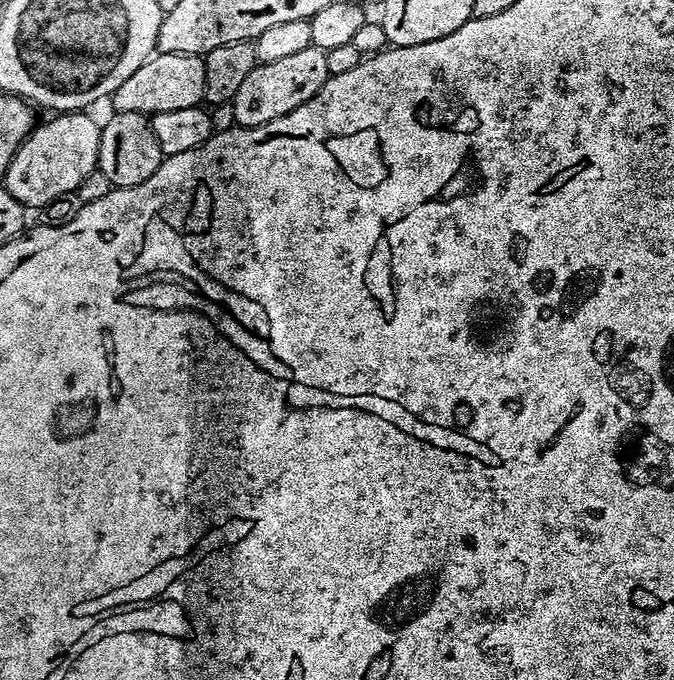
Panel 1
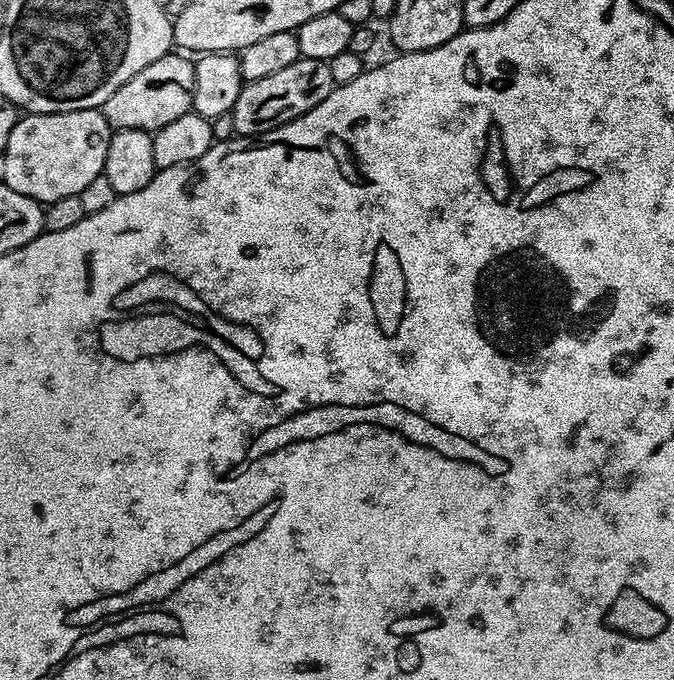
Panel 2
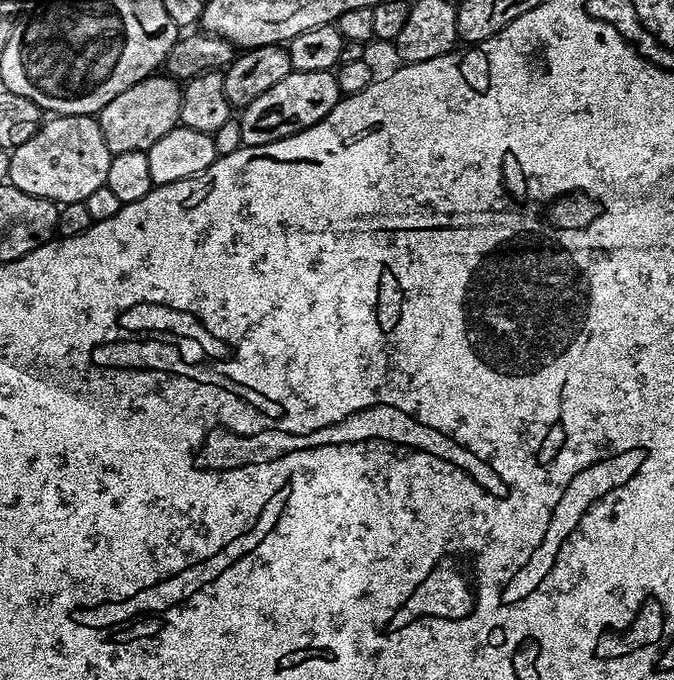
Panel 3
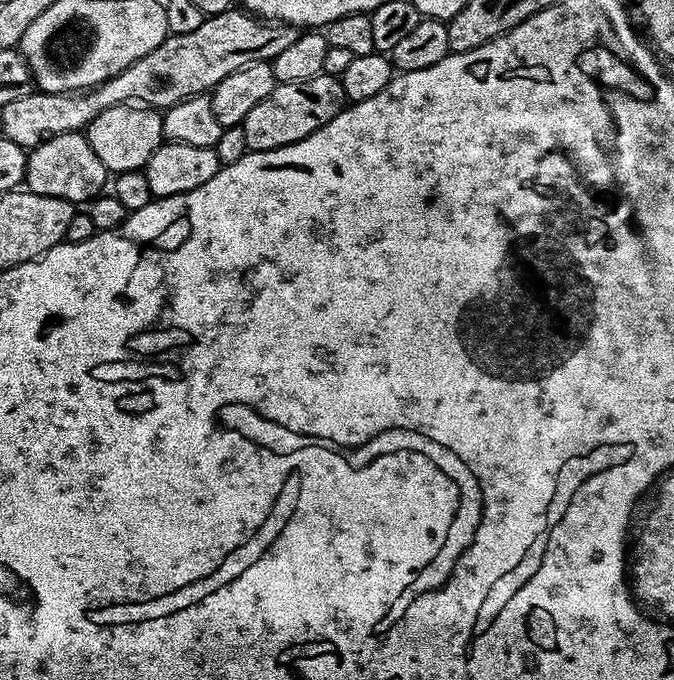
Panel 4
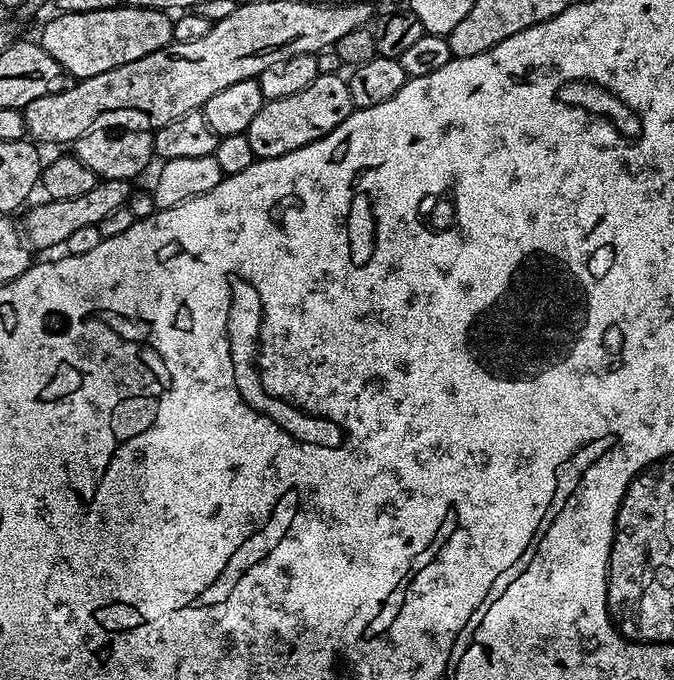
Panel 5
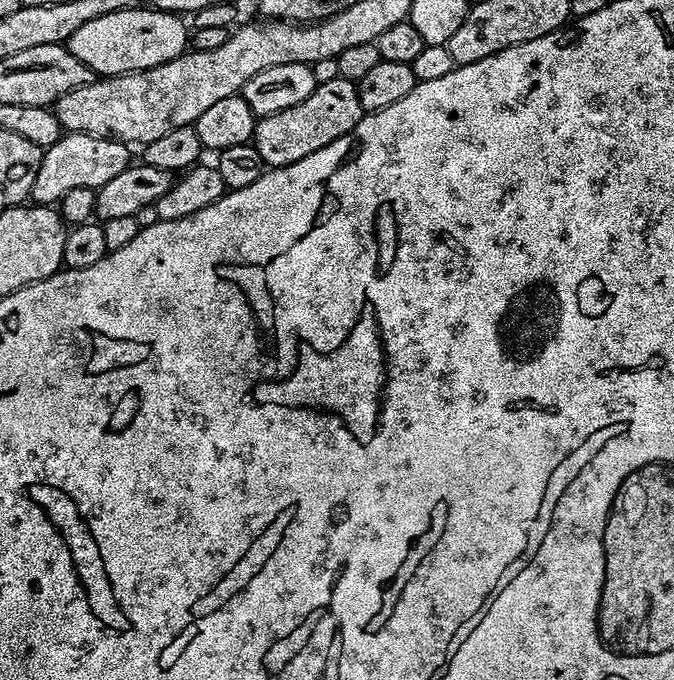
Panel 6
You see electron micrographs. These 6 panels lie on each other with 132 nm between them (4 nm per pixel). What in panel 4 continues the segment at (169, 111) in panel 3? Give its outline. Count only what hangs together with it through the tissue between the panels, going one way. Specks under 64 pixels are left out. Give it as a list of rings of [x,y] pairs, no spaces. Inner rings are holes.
[[[129,102],[102,110],[98,118],[89,122],[86,135],[90,146],[94,146],[94,154],[98,154],[109,173],[139,172],[148,165],[150,154],[154,154],[164,140],[163,121],[163,115],[157,109]]]

